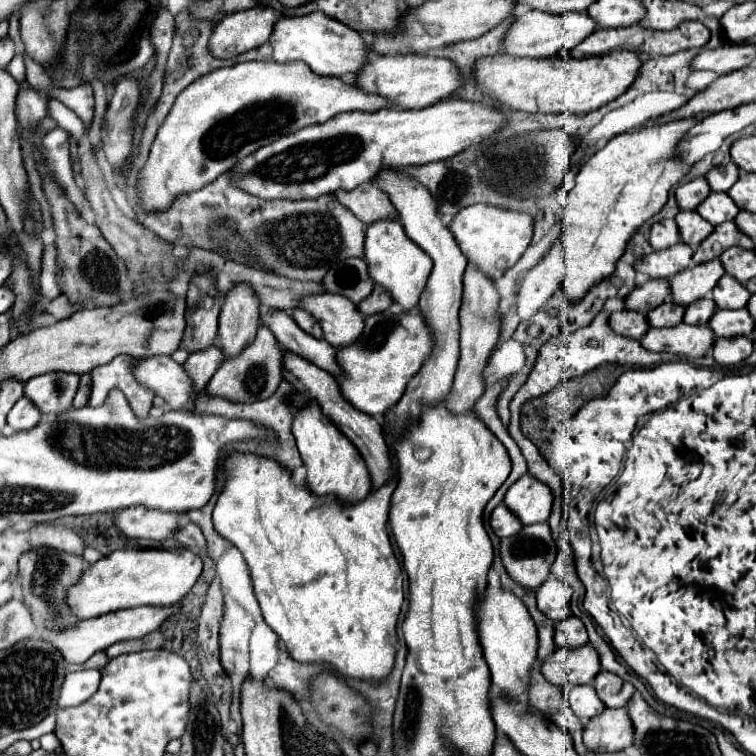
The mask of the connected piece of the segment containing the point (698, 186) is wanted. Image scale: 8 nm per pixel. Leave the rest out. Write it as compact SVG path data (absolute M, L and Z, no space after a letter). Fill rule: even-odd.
M693 178L675 190L675 200L679 210L695 210L709 194L709 184L705 178Z

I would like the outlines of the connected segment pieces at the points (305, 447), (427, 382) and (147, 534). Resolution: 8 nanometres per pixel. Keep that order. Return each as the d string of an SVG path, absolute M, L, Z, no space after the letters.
M309 402L307 408L299 410L295 414L293 422L293 436L297 440L297 448L301 452L303 464L307 468L307 482L305 486L315 494L335 494L339 502L345 506L351 506L355 502L361 502L363 496L371 492L371 476L365 466L365 460L357 452L357 448L345 438L321 412L317 402Z
M383 170L377 174L377 180L385 182L385 192L389 194L391 202L395 204L399 212L399 222L405 228L405 234L419 246L423 248L431 260L433 260L433 272L427 280L427 286L421 294L419 302L419 312L425 318L431 334L433 334L433 352L431 356L423 362L421 370L411 378L407 384L407 390L403 398L385 414L385 420L389 424L389 432L403 432L407 422L419 416L419 412L425 406L431 406L433 402L441 402L451 386L453 386L453 376L457 370L459 362L459 308L461 308L461 292L463 292L463 272L467 266L467 258L459 250L453 234L447 230L447 226L441 222L441 216L437 212L437 204L423 188L419 182L413 178L397 172L397 170Z
M129 506L127 510L113 512L113 526L121 534L125 534L127 538L147 538L147 540L163 542L163 540L167 540L169 536L175 534L175 530L179 528L179 518L181 518L181 514L151 510L151 508L145 508L145 506Z

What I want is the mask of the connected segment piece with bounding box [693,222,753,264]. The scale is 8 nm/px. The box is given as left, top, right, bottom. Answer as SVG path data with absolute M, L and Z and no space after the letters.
M723 222L715 226L715 230L699 244L697 252L693 254L693 262L709 262L713 258L719 258L727 248L731 246L741 246L745 250L753 250L753 240L747 238L735 222Z

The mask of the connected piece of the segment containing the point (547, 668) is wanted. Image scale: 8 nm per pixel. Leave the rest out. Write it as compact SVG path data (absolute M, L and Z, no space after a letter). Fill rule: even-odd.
M579 646L579 648L557 648L551 656L545 658L541 672L547 682L555 686L565 684L587 684L591 682L601 670L599 654L591 646Z

